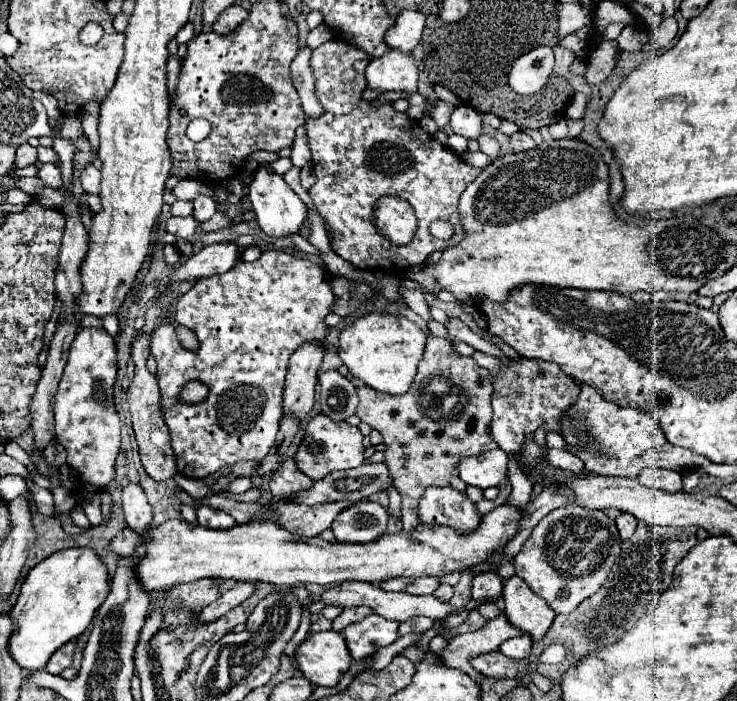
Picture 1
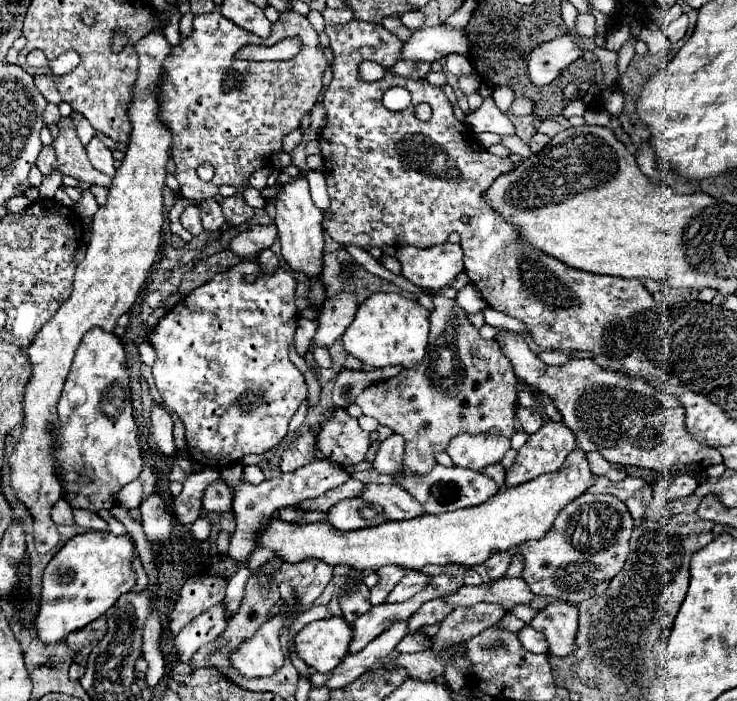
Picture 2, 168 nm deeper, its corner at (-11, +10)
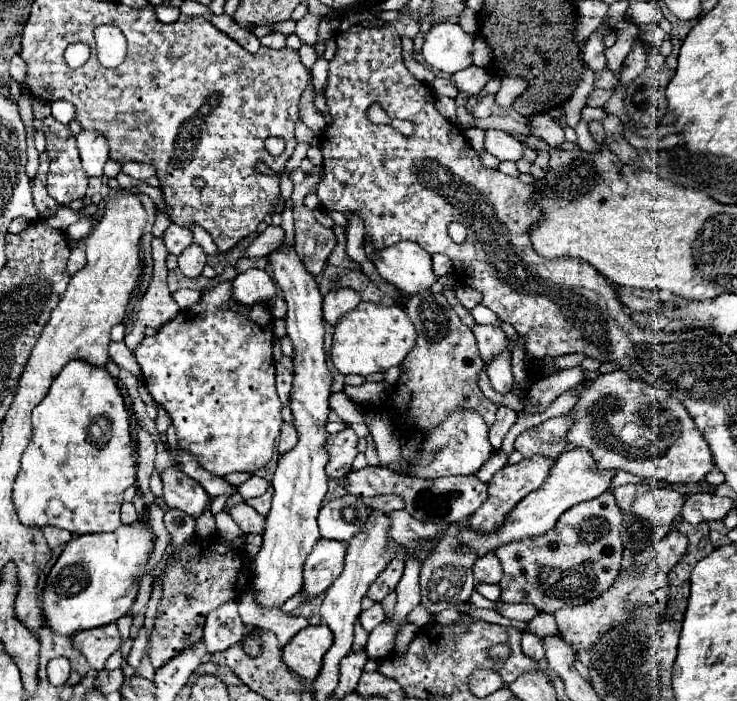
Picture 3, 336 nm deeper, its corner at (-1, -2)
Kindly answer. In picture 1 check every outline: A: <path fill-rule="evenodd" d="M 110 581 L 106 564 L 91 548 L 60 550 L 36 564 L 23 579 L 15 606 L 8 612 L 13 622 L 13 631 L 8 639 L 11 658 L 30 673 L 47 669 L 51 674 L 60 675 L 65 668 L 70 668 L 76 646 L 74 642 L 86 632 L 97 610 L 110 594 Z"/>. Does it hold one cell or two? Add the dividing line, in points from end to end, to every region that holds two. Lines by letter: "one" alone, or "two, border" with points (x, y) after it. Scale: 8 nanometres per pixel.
A: two, border (73, 642), (68, 641), (65, 643), (48, 660), (45, 665), (46, 668)

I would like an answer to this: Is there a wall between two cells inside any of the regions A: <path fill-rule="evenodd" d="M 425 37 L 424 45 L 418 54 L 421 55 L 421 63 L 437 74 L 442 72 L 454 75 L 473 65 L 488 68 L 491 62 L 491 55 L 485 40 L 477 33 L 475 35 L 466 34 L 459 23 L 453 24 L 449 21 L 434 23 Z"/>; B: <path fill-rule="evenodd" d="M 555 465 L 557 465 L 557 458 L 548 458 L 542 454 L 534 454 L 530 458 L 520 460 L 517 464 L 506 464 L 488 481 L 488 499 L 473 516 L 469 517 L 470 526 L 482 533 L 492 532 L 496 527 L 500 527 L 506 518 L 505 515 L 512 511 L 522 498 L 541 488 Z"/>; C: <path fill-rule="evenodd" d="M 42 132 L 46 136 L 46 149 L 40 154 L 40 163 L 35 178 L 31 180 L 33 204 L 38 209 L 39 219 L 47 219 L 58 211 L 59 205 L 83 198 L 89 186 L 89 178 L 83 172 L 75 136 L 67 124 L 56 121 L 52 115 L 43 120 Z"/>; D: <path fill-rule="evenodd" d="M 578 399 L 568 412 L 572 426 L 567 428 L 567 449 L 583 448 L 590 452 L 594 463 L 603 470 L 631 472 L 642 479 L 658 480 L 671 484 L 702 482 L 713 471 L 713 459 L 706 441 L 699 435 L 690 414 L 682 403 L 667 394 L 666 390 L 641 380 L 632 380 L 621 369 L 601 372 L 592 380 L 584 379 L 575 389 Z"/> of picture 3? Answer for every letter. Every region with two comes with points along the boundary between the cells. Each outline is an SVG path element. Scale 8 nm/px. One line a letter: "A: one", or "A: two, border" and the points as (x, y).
A: two, border (474, 35), (472, 42), (473, 64)
B: one
C: two, border (46, 152), (48, 156), (48, 169), (45, 186), (58, 205)
D: one

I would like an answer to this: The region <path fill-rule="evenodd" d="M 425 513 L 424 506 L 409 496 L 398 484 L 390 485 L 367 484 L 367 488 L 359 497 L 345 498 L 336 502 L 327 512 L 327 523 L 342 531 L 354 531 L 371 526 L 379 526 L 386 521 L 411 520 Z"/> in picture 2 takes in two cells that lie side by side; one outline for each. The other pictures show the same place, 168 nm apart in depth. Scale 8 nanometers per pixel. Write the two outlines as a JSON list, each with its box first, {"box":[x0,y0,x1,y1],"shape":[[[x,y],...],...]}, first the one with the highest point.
[{"box":[360,483,425,521],"shape":[[[368,483],[360,496],[379,505],[387,521],[411,520],[425,513],[424,506],[396,483],[390,485]]]},{"box":[327,498,386,531],"shape":[[[345,498],[336,502],[327,512],[327,523],[342,531],[354,531],[386,522],[384,511],[377,504],[356,498]]]}]

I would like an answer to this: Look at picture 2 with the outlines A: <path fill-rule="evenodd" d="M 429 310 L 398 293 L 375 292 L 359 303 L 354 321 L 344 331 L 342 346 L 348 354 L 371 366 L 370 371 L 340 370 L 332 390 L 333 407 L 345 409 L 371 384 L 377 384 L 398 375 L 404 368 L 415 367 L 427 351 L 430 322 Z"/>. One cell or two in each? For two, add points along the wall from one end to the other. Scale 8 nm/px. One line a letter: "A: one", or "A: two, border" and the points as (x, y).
A: two, border (404, 367), (400, 364), (394, 364), (373, 369)

